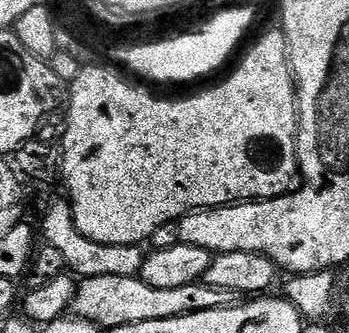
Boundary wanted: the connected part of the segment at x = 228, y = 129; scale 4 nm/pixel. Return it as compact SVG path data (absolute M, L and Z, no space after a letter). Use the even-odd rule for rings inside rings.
M275 28L276 30L268 30L252 47L248 50L248 55L240 62L240 67L225 80L221 86L216 86L213 90L208 90L205 94L196 94L193 98L180 98L177 102L159 102L155 98L155 93L152 90L132 89L132 84L123 73L115 74L112 70L107 70L107 65L85 66L80 71L74 81L70 84L72 95L67 95L66 110L68 106L68 127L64 130L64 146L62 145L62 161L60 164L60 174L64 178L64 186L68 189L66 193L67 201L72 203L72 218L76 222L78 232L82 232L82 236L86 236L90 240L98 240L98 244L126 244L127 246L140 246L147 243L151 239L154 232L158 232L158 228L162 228L162 224L167 222L176 222L184 218L187 214L191 214L193 210L210 210L217 206L235 206L237 202L258 202L269 198L280 198L284 194L289 193L297 185L298 182L298 163L296 161L296 125L300 123L300 115L296 113L296 79L292 76L292 66L288 62L288 45L284 39L283 29Z

